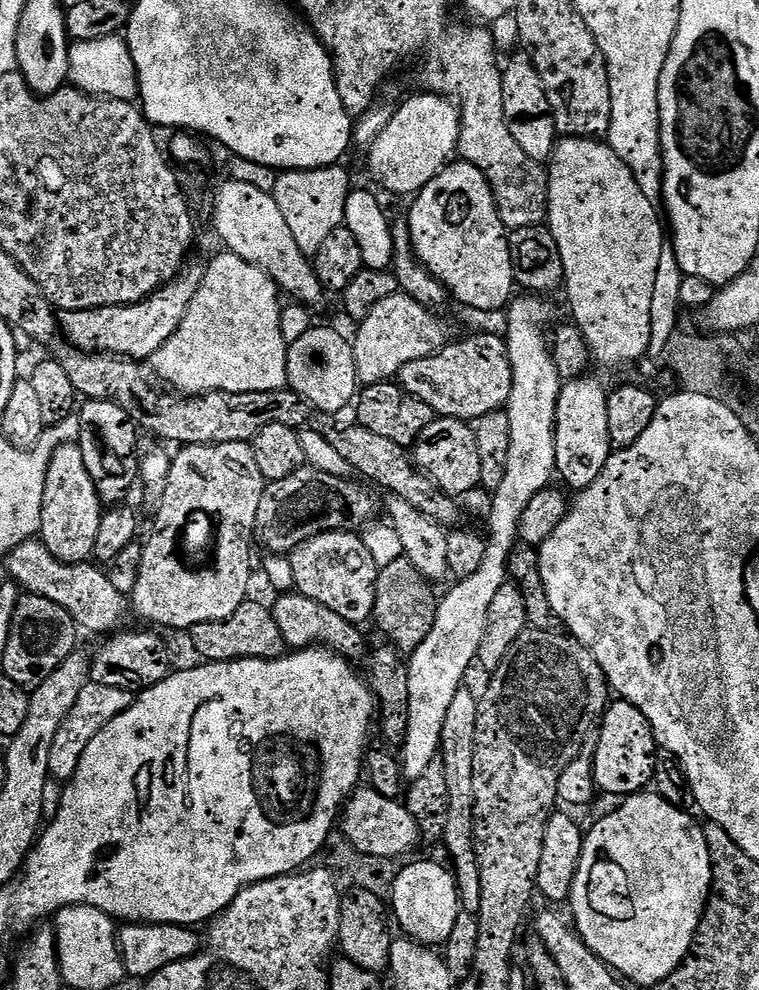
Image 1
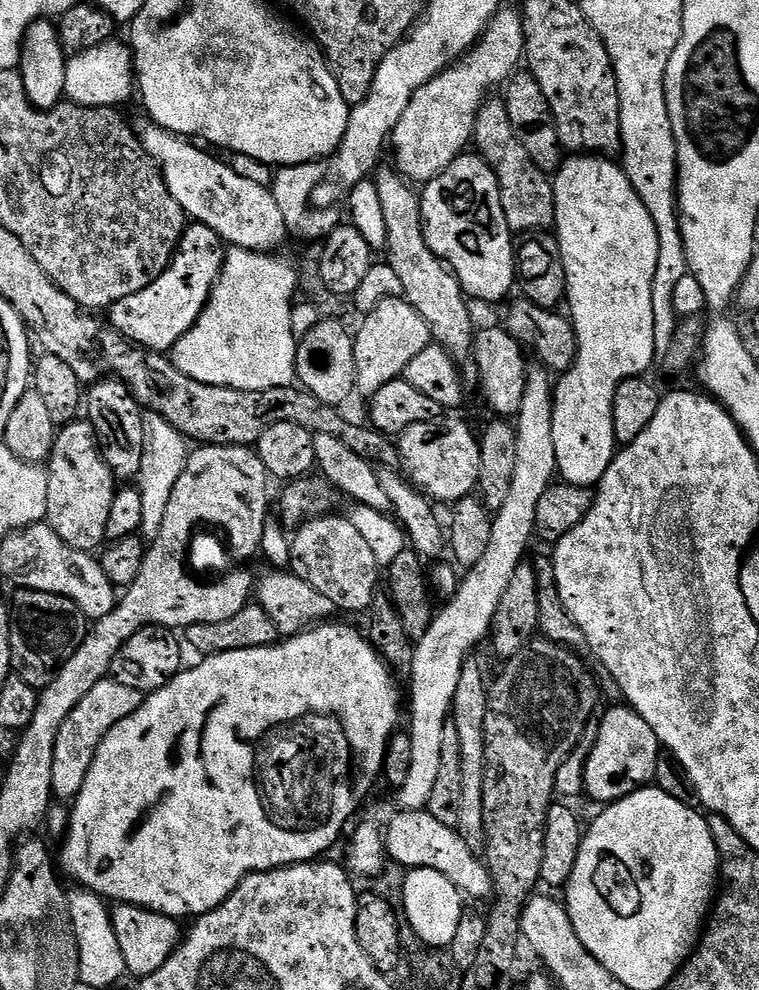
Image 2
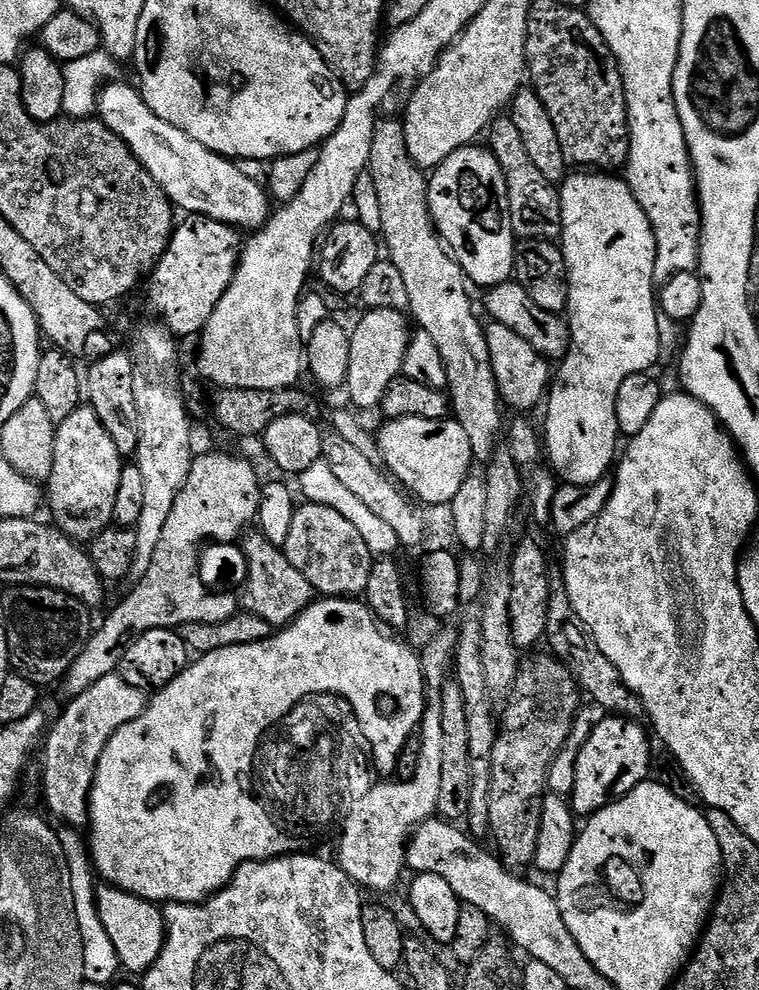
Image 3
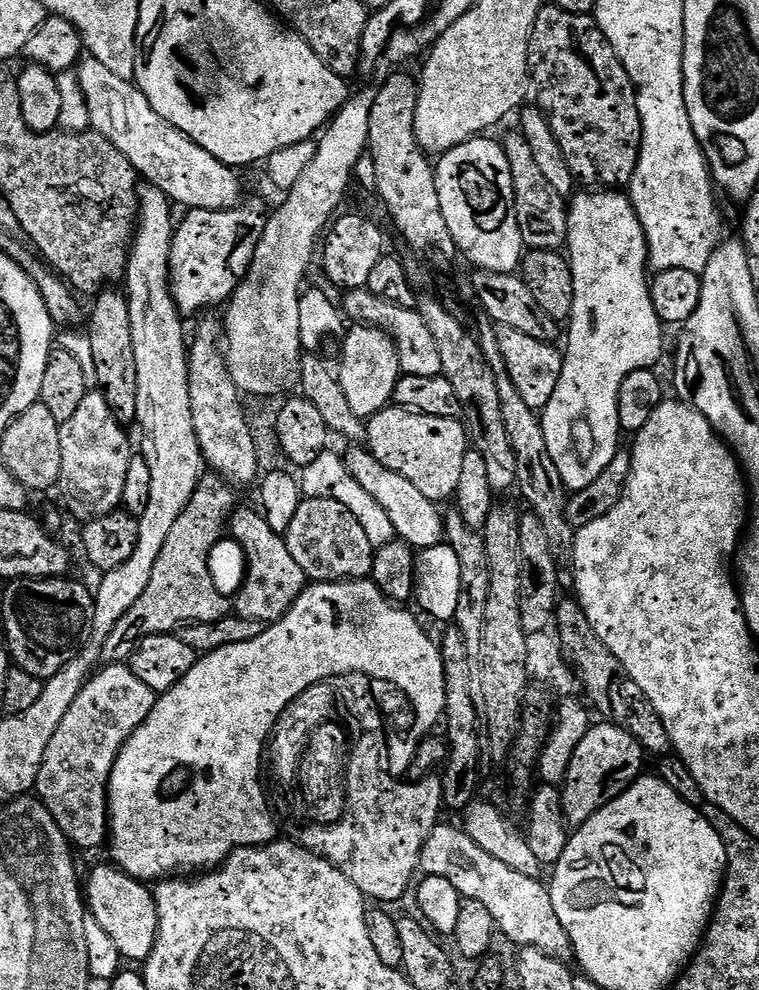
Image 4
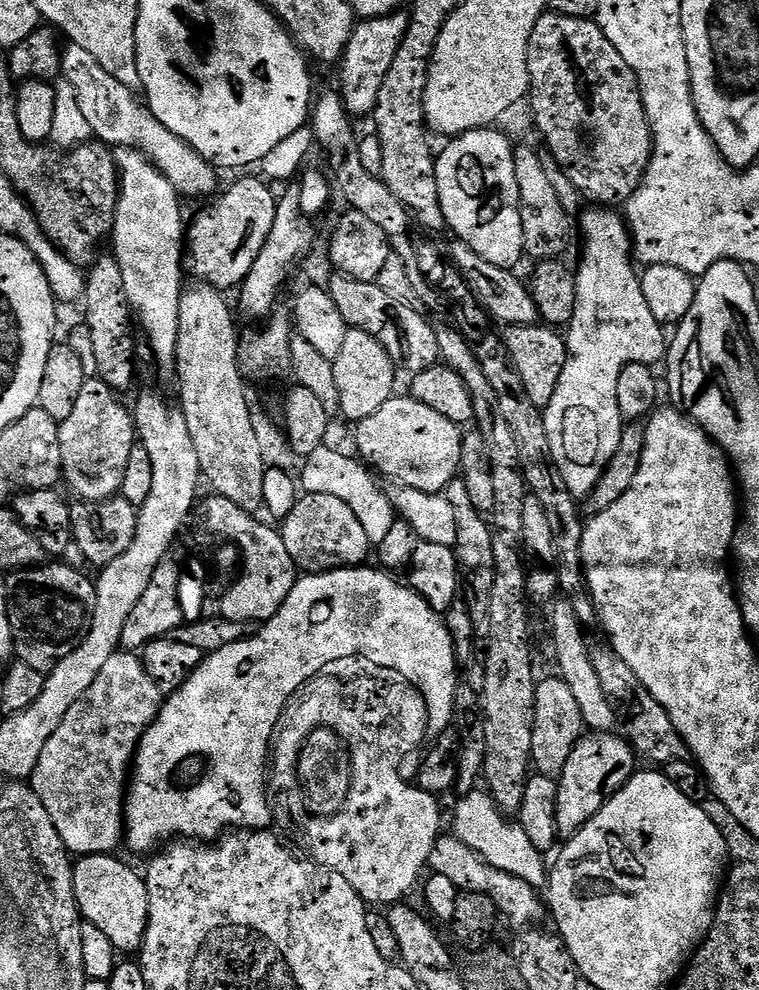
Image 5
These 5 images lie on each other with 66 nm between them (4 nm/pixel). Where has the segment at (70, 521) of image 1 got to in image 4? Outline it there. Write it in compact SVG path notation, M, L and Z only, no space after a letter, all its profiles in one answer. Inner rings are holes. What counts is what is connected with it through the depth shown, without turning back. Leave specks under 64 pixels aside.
M90 390L86 398L82 398L77 412L60 426L62 470L58 488L84 518L105 516L121 507L126 466L130 466L130 458L134 455L134 444L132 448L124 428L99 390Z

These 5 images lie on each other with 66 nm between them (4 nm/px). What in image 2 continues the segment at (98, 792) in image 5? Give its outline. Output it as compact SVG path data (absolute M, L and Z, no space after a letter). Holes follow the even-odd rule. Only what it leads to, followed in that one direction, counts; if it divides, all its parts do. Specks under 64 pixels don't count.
M105 678L82 698L82 702L78 702L78 706L74 706L74 710L70 710L70 718L62 722L62 730L58 730L58 742L54 742L52 794L57 801L71 802L76 799L78 790L82 790L82 782L86 782L90 762L94 762L94 754L102 738L106 738L106 734L110 734L110 730L114 730L122 718L130 718L130 714L134 714L134 710L138 710L145 699L145 693L133 690L130 686L122 686L122 682L117 680Z

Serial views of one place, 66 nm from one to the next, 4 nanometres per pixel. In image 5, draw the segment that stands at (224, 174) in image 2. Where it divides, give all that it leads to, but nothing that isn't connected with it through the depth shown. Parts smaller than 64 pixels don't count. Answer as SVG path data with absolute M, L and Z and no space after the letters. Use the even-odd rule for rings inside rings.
M69 43L62 52L62 76L74 86L75 97L93 137L112 148L137 147L176 187L181 197L208 196L216 188L217 169L206 162L184 139L178 138L154 118L131 88L107 73L82 46ZM137 96L137 98L135 97Z

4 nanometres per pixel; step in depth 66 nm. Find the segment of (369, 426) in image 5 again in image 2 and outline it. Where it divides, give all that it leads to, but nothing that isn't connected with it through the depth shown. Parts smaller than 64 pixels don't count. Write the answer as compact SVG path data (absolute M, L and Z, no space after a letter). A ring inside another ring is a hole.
M441 418L434 422L418 422L407 428L398 437L398 460L407 479L425 496L433 501L441 500L445 506L451 506L464 496L473 495L480 482L480 442L477 433L464 420Z

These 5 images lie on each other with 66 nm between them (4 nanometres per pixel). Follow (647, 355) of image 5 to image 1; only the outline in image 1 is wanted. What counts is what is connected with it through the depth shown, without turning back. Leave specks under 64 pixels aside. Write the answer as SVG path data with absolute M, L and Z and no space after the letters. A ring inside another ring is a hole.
M586 136L563 137L553 148L552 159L547 161L546 171L548 173L548 218L546 226L554 234L554 242L558 242L558 254L562 254L563 287L568 288L568 304L572 307L573 316L571 319L584 335L584 340L591 352L591 359L596 364L605 364L608 368L616 368L619 364L632 364L635 360L642 359L647 354L648 347L652 344L654 325L650 314L650 298L654 298L654 274L658 274L658 258L662 258L662 250L666 247L666 228L662 223L661 213L654 201L646 198L646 194L642 194L638 182L634 182L634 174L630 170L630 166L626 166L626 162L622 162L622 158L618 158L618 154L614 154L612 147L603 139ZM585 374L580 379L569 380L561 387L560 397L558 398L558 406L556 407L556 471L559 479L564 479L566 483L572 487L572 490L579 490L590 486L602 474L602 470L606 466L609 456L612 455L614 449L610 442L610 425L606 423L606 402L608 401L608 392L596 380L591 380L591 375Z

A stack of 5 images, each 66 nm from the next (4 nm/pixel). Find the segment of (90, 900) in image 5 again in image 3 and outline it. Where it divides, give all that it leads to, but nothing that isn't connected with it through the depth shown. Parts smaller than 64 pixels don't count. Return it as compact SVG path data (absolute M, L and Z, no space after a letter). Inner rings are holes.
M101 883L96 889L96 905L98 918L102 918L102 926L106 926L106 934L110 934L114 950L118 950L121 969L125 973L149 972L164 949L166 921L161 905L138 898L129 892L121 892L115 884L106 883Z

